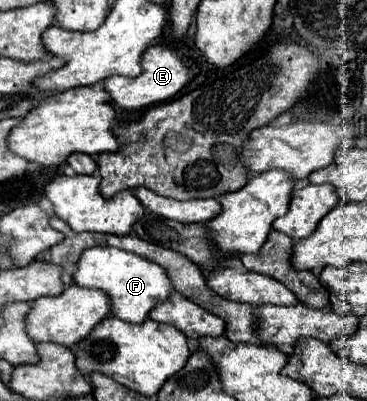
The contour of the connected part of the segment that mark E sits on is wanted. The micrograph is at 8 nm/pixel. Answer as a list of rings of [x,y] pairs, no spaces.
[[[150,45],[144,51],[142,73],[138,77],[124,77],[124,75],[112,75],[104,81],[104,89],[110,93],[114,103],[118,103],[124,109],[144,109],[150,105],[164,103],[172,99],[186,83],[188,83],[188,67],[182,63],[182,59],[164,45]]]

